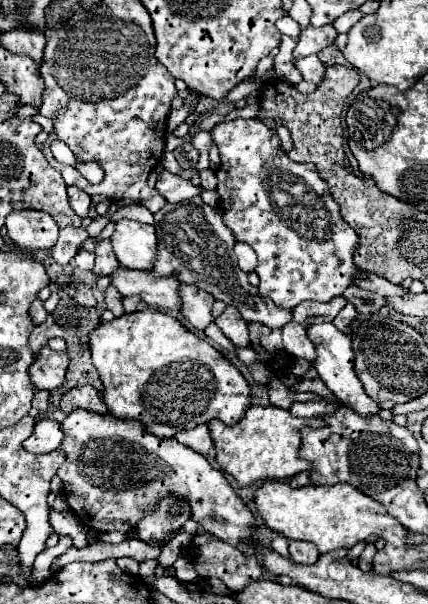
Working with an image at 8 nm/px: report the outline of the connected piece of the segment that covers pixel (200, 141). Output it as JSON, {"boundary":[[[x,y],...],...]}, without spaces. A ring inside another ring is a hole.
{"boundary":[[[194,134],[192,144],[198,148],[200,156],[204,154],[204,160],[202,160],[202,162],[204,162],[204,168],[200,168],[200,170],[206,170],[206,168],[208,168],[208,164],[210,164],[208,152],[210,152],[210,146],[212,146],[212,136],[210,136],[210,134]]]}

